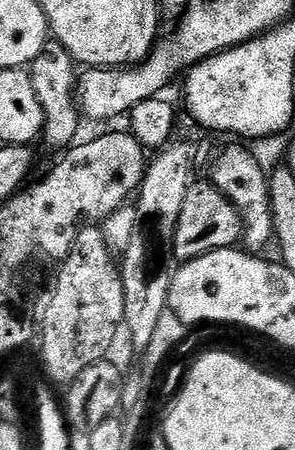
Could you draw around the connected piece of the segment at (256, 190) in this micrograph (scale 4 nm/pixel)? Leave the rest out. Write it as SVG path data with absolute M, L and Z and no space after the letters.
M230 146L214 162L209 181L236 208L242 218L242 242L250 252L262 252L266 245L275 241L274 221L270 207L270 179L262 171L258 158L242 146Z

